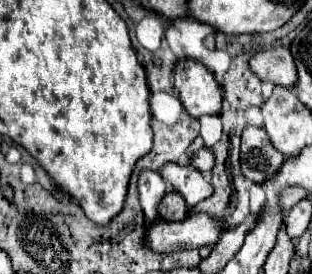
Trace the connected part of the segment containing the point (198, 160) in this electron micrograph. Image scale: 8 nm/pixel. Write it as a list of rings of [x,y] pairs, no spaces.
[[[202,147],[200,151],[194,153],[194,157],[192,157],[190,163],[192,163],[194,167],[198,167],[198,171],[202,171],[202,173],[212,171],[212,167],[214,167],[214,153],[212,153],[212,149]]]

